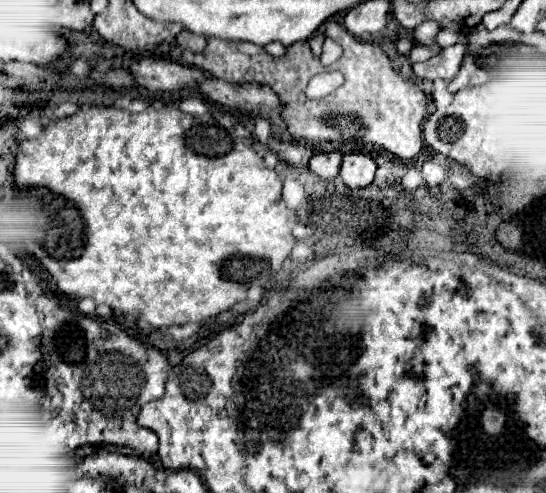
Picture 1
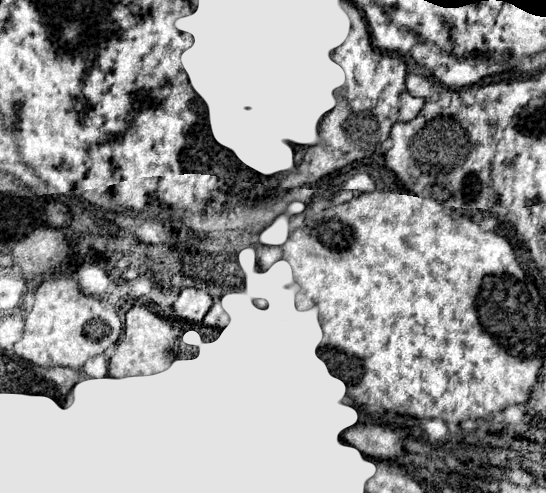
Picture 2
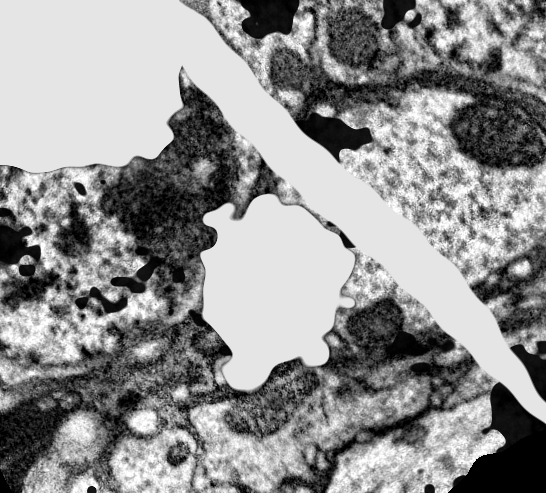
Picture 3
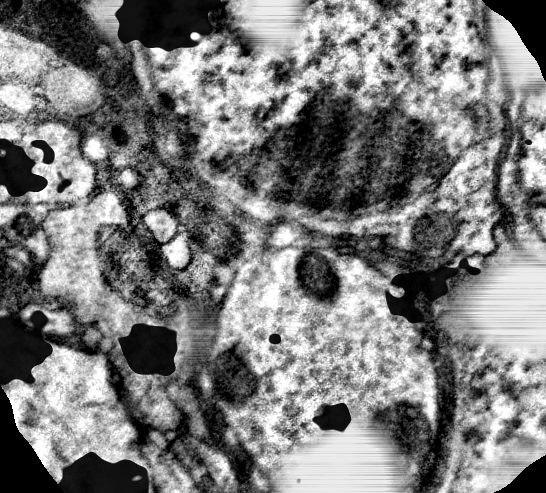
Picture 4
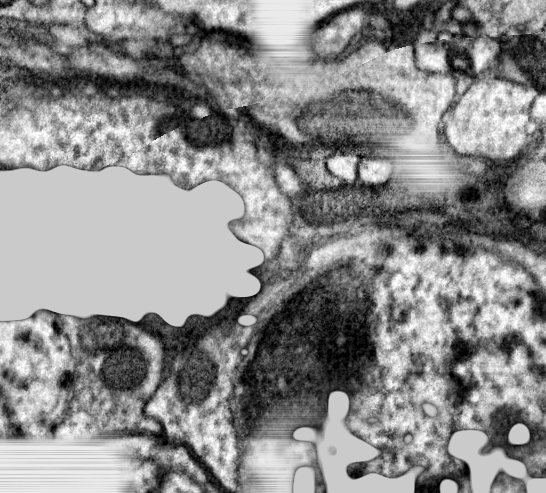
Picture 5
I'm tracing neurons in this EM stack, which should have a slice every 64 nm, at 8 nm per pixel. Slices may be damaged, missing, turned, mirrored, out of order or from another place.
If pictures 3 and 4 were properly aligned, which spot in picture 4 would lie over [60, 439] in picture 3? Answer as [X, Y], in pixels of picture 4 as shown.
[71, 68]

